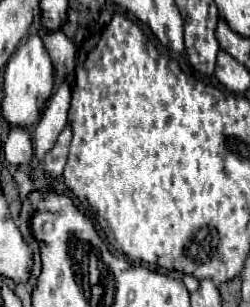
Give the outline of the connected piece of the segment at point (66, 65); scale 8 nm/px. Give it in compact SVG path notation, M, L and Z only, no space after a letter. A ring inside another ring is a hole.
M63 31L47 33L47 35L43 35L43 41L45 41L45 47L51 55L51 61L57 69L59 77L65 77L67 73L71 73L78 52L75 43L71 39L67 39Z

